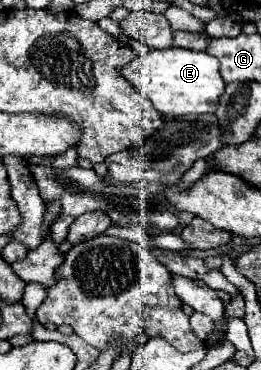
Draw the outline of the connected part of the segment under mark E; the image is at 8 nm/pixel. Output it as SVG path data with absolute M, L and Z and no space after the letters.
M183 48L149 50L145 56L137 56L133 62L121 68L121 76L127 78L163 116L185 114L213 114L217 102L225 90L225 82L219 74L219 60L207 52L193 52Z

